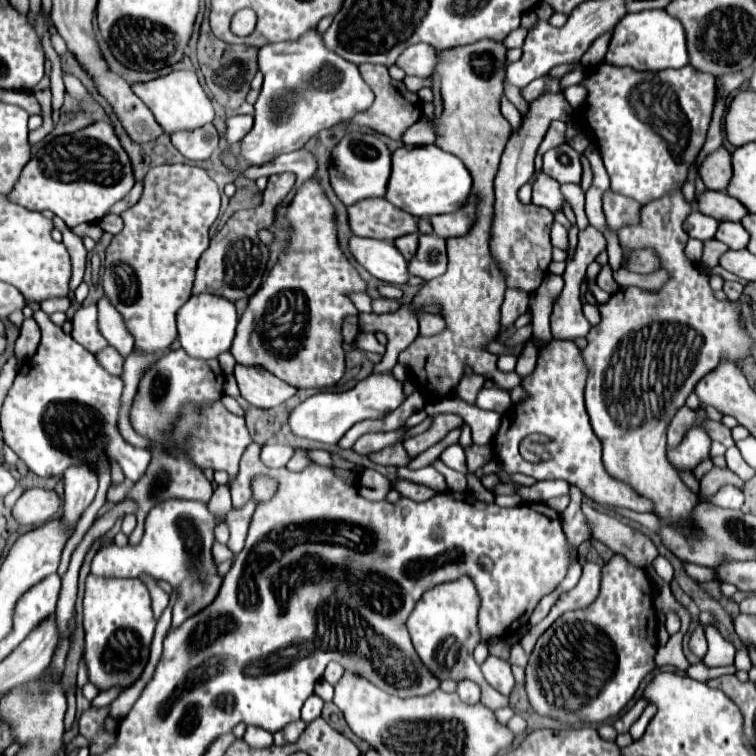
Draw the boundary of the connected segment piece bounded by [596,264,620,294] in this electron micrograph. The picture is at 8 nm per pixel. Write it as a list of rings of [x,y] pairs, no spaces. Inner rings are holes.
[[[606,264],[602,270],[600,270],[600,274],[598,274],[598,286],[600,288],[604,288],[608,294],[614,294],[614,292],[618,292],[618,284],[616,284],[616,280],[614,280],[614,276],[612,276],[612,270],[610,270],[610,266]]]

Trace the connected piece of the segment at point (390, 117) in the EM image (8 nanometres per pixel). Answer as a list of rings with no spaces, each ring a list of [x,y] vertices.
[[[360,64],[358,70],[362,70],[362,78],[364,82],[372,88],[372,92],[376,94],[376,100],[372,104],[372,108],[368,108],[368,112],[356,116],[354,124],[360,124],[360,126],[366,126],[366,128],[372,128],[376,130],[378,134],[384,134],[392,140],[400,140],[404,136],[404,132],[418,122],[418,118],[422,116],[422,100],[418,98],[418,94],[410,92],[408,90],[408,96],[400,94],[398,86],[400,82],[392,80],[390,74],[388,74],[388,68],[386,66],[376,66],[376,64]]]

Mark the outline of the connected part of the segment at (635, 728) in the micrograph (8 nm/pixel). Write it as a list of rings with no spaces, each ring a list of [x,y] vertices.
[[[646,706],[646,710],[642,712],[642,716],[632,724],[632,728],[630,728],[630,736],[634,738],[634,740],[638,740],[642,734],[644,734],[644,730],[646,730],[646,726],[648,726],[648,722],[652,720],[652,716],[654,716],[654,708],[656,706]]]

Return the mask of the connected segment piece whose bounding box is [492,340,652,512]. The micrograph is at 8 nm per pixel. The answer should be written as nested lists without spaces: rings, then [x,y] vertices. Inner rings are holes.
[[[552,340],[546,348],[542,348],[534,372],[522,380],[522,386],[526,388],[530,398],[512,406],[508,412],[504,412],[500,430],[492,442],[494,454],[500,458],[506,472],[510,472],[510,474],[520,472],[520,474],[532,476],[534,480],[560,478],[560,480],[566,480],[568,484],[576,484],[584,492],[584,496],[588,496],[590,500],[594,500],[598,504],[628,508],[634,512],[650,512],[652,502],[644,500],[642,496],[636,496],[636,492],[632,492],[632,488],[628,488],[628,484],[624,484],[604,472],[602,446],[590,426],[588,412],[584,406],[586,378],[588,378],[588,368],[586,368],[586,364],[582,360],[582,352],[574,340]],[[534,432],[540,432],[540,434],[552,438],[560,446],[556,458],[552,458],[548,462],[532,464],[520,456],[520,452],[518,452],[520,442],[528,434],[534,434]]]

